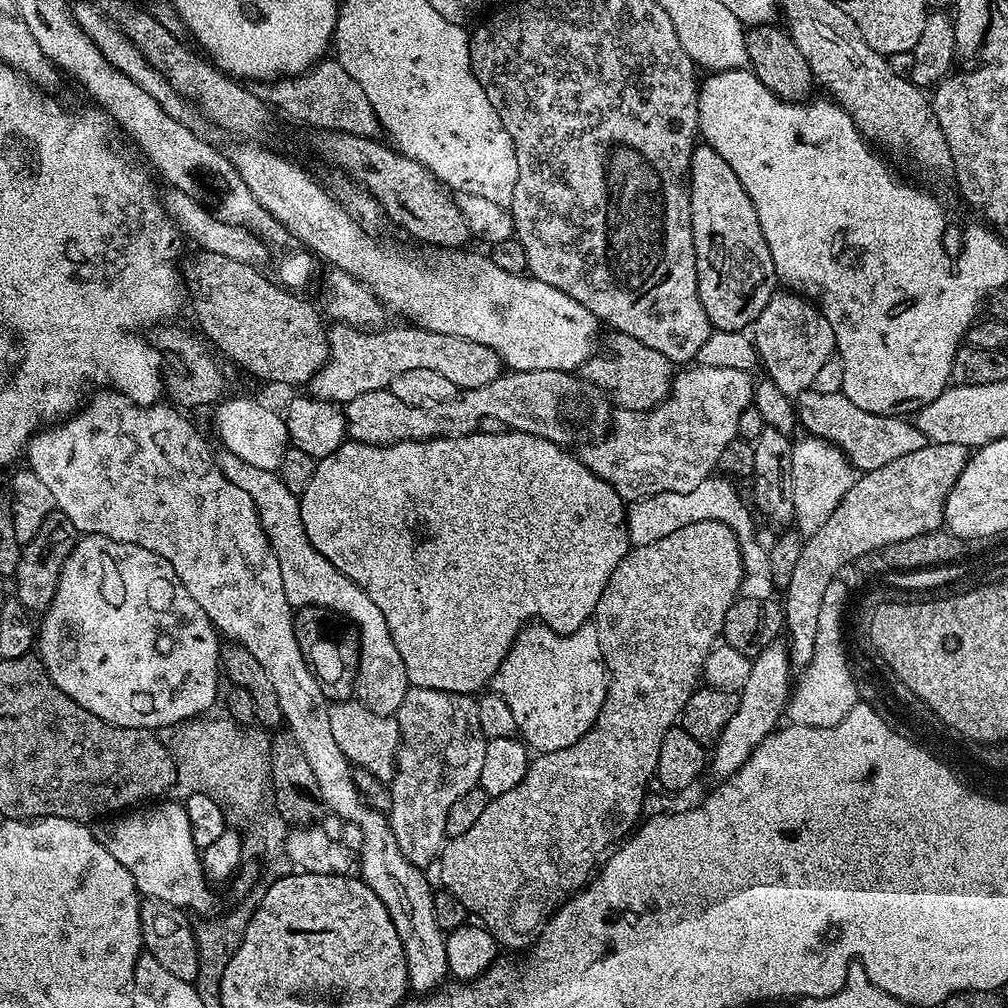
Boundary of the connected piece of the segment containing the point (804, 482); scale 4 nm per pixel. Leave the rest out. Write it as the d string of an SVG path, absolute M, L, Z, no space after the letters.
M811 434L801 435L801 440L798 439L792 446L792 457L790 458L790 466L792 467L792 493L794 494L794 513L799 513L800 524L797 526L797 530L800 532L801 537L807 538L814 534L814 530L819 530L823 524L830 519L830 514L834 514L834 510L838 507L838 502L842 502L842 498L846 498L846 490L850 490L854 479L854 469L848 462L847 456L840 451L839 448L828 443L827 440L819 440L816 436Z

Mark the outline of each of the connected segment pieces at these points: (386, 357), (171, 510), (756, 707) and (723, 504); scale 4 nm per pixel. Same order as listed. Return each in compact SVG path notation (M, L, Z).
M333 323L327 329L328 361L310 381L311 395L317 400L331 400L343 406L358 398L358 394L388 388L394 378L406 374L406 370L434 370L450 378L457 390L486 386L502 374L500 356L494 354L490 346L482 346L482 342L470 342L466 338L454 338L454 334L438 334L415 326L404 327L408 328L361 330Z
M96 394L75 415L63 421L62 426L48 426L37 432L26 445L26 464L34 474L38 474L39 480L50 490L53 505L66 518L70 518L80 534L114 538L114 542L126 542L134 546L142 546L154 554L166 558L166 562L170 562L170 566L174 566L174 574L178 574L178 578L182 582L182 586L186 586L190 598L194 598L194 602L198 602L198 606L202 606L202 610L216 627L217 633L225 641L246 649L250 654L254 654L254 658L258 658L258 666L262 666L262 670L266 670L266 674L270 674L270 682L274 682L274 690L278 690L278 706L284 715L284 724L287 731L291 732L292 737L302 746L302 754L306 758L306 762L310 762L310 770L314 770L314 778L318 778L318 790L320 791L323 807L327 811L329 808L333 817L339 817L344 822L358 826L358 830L362 830L362 846L358 853L361 872L359 872L359 875L362 877L364 884L370 886L370 890L374 890L374 894L378 894L378 898L382 898L382 906L386 906L386 914L390 914L390 922L394 922L394 930L398 930L398 938L402 938L402 950L406 954L409 989L416 994L435 992L449 979L450 973L446 962L446 942L444 941L446 933L438 926L438 918L434 914L434 902L432 901L434 888L428 885L427 878L423 876L425 873L419 867L410 863L405 854L402 854L399 850L398 841L394 838L394 832L389 824L389 817L383 811L380 813L378 809L367 808L364 805L364 800L360 797L355 782L352 781L353 765L349 764L346 754L342 754L342 750L338 750L338 742L334 742L334 734L330 734L330 701L324 695L316 673L310 667L308 657L300 649L298 628L292 625L294 609L291 602L286 598L286 590L282 590L282 570L278 570L278 558L272 547L268 545L268 535L262 530L258 510L254 506L250 494L246 494L246 490L234 486L230 482L230 478L226 478L226 474L222 474L214 452L212 456L207 442L200 437L199 430L183 415L187 416L179 407L169 406L164 402L141 406L133 404L116 394Z
M783 643L766 646L766 650L762 650L762 654L752 660L750 678L738 693L738 710L734 710L734 718L726 722L726 730L722 730L719 740L710 752L710 772L712 768L713 774L720 776L716 778L733 776L748 761L750 754L754 754L756 747L771 732L776 731L788 705L790 689L794 684L792 675L794 669L788 659L788 649Z
M711 476L704 479L694 488L694 492L687 496L685 492L663 492L662 494L648 496L646 499L633 501L628 508L628 537L629 543L634 546L649 545L650 542L656 542L660 538L666 538L669 534L674 534L678 526L702 520L702 518L722 518L726 523L738 532L744 550L746 550L746 564L750 574L748 576L744 592L750 596L762 596L765 600L771 599L775 595L775 584L773 582L772 572L768 572L768 563L762 550L756 548L752 542L752 528L750 520L755 516L749 503L738 494L737 490L727 477Z

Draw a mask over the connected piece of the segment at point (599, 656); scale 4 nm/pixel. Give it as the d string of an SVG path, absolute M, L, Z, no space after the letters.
M532 622L516 635L516 640L510 646L510 650L506 654L502 666L498 666L498 670L492 675L490 688L491 691L497 692L506 701L506 706L510 706L510 710L514 713L516 731L522 737L524 744L537 753L553 752L554 750L564 750L566 746L574 746L574 742L578 742L578 738L585 736L594 726L594 722L602 710L602 702L606 698L609 675L608 669L604 667L604 651L602 650L602 646L598 646L598 630L595 623L589 622L583 624L578 630L562 633L555 632L553 628L548 627L543 622Z

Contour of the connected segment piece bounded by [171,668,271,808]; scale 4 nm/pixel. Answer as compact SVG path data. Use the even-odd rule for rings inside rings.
M220 669L216 683L216 703L214 718L207 718L200 724L192 724L187 731L179 731L180 740L172 744L172 760L176 764L176 779L179 787L188 792L210 794L214 802L225 808L235 806L250 807L256 804L266 780L266 768L270 768L269 746L271 737L263 729L234 722L227 709L229 696L233 690L240 689L232 673ZM215 718L224 720L224 730L228 734L226 748L220 748L220 724Z

